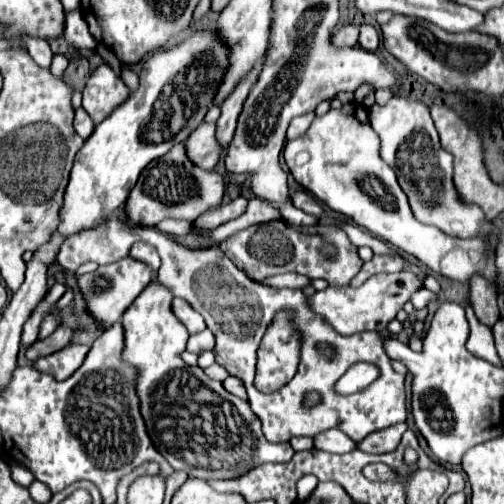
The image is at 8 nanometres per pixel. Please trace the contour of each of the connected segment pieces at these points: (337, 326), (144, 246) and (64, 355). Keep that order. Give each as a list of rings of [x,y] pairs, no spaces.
[[[400,271],[400,273],[378,273],[372,275],[364,285],[360,287],[328,287],[324,291],[314,293],[308,297],[308,307],[312,313],[320,315],[326,323],[334,327],[334,331],[340,331],[340,335],[354,335],[360,331],[384,331],[386,325],[396,317],[396,313],[402,309],[402,305],[410,299],[414,291],[422,287],[422,281],[412,271]]]
[[[134,243],[132,249],[130,249],[130,255],[142,263],[148,263],[154,271],[158,271],[160,267],[160,257],[158,257],[158,251],[148,245],[148,243]]]
[[[70,343],[68,347],[38,359],[32,367],[36,371],[40,371],[40,373],[52,375],[56,381],[64,381],[82,365],[88,349],[90,349],[88,345],[74,345],[74,343]]]

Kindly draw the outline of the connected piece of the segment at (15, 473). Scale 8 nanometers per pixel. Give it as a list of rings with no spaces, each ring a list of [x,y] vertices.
[[[20,464],[11,465],[11,476],[18,484],[28,487],[35,480],[34,475]]]

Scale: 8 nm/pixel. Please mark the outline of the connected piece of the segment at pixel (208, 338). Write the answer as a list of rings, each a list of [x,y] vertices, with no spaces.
[[[204,329],[200,333],[190,335],[186,349],[190,353],[196,353],[196,355],[200,355],[200,353],[204,353],[208,349],[214,349],[214,335],[212,335],[212,331],[210,329]]]

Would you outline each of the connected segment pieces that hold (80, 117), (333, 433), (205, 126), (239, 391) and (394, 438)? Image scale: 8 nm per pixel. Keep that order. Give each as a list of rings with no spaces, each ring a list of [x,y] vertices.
[[[82,107],[76,111],[74,129],[76,129],[76,133],[78,133],[80,137],[84,137],[84,139],[88,139],[88,137],[92,135],[92,131],[94,131],[94,121],[90,119],[90,115],[88,115]]]
[[[328,429],[314,437],[314,447],[326,453],[348,453],[356,449],[356,443],[348,439],[348,435],[344,435],[340,429]]]
[[[202,123],[192,135],[186,139],[186,151],[192,163],[202,169],[214,169],[220,155],[222,145],[216,139],[216,123]]]
[[[232,375],[224,379],[224,389],[226,389],[226,391],[230,391],[232,395],[240,397],[240,399],[246,399],[246,391],[244,391],[244,385],[240,383],[240,379],[236,379],[236,377],[232,377]]]
[[[398,423],[398,425],[384,429],[384,431],[376,431],[376,433],[368,435],[368,439],[360,441],[358,449],[366,451],[366,453],[390,453],[398,447],[406,429],[408,429],[406,423]]]

